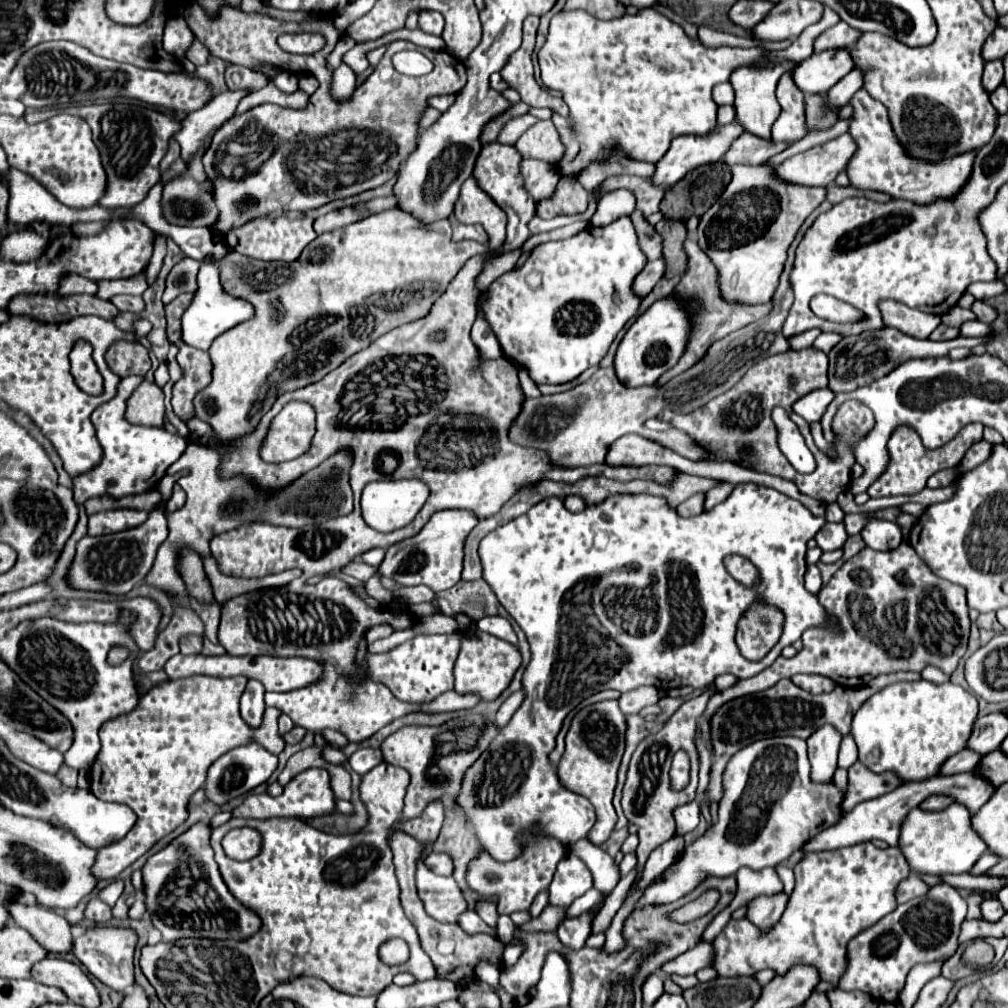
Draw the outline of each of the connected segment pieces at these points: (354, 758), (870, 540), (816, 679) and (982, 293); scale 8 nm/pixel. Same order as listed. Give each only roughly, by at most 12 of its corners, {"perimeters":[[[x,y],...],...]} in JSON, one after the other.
{"perimeters":[[[358,748],[348,758],[360,776],[382,760],[380,748]],[[870,520],[860,534],[882,552],[904,540],[896,522]],[[796,674],[792,682],[812,694],[834,690],[832,680],[818,674]],[[1000,280],[975,282],[968,288],[975,299],[1006,294]]]}

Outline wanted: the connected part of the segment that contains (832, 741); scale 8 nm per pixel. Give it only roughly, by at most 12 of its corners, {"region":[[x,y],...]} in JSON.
{"region":[[824,724],[808,738],[814,782],[832,778],[842,736]]}

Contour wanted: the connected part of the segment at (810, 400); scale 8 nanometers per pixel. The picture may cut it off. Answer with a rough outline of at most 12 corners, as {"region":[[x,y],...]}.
{"region":[[814,390],[792,408],[806,422],[826,412],[834,392]]}

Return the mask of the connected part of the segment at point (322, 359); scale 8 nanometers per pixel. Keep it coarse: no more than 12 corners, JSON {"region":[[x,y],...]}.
{"region":[[462,184],[489,246],[393,208],[298,260],[218,262],[254,320],[194,398],[218,438],[424,318],[506,212]]}

